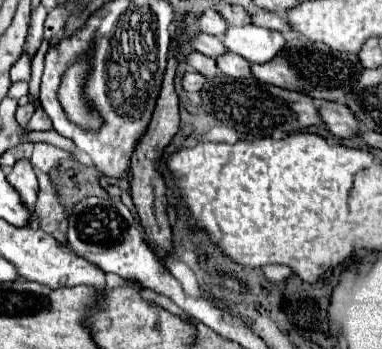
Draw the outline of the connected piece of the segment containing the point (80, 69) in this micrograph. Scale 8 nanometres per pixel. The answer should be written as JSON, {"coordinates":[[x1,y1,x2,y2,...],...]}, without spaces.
{"coordinates":[[81,56,61,76,57,98,69,122,77,124,81,130,99,130,105,120,101,118,99,110,87,102,83,94,87,72,89,72,89,62,85,56]]}

